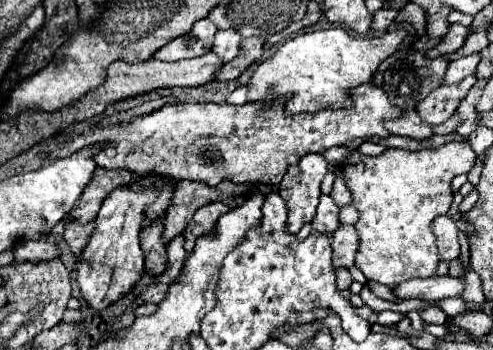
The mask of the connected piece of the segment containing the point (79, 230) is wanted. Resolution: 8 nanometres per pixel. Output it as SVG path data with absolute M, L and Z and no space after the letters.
M67 219L67 221L65 221L63 237L65 237L65 241L69 243L69 247L71 247L73 253L81 253L81 251L85 249L85 245L87 245L91 233L93 233L93 227L95 227L93 221L91 221L91 223L85 223L85 225L81 225L81 223L75 221L75 219L71 219L71 221Z

